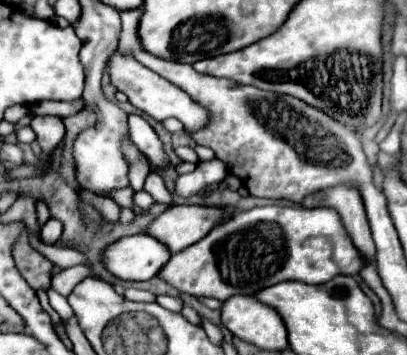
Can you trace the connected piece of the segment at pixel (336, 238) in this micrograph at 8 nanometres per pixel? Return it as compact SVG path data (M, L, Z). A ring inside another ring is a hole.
M264 206L236 212L200 242L172 254L158 276L178 292L226 302L234 294L252 296L286 280L324 284L338 274L356 276L360 266L364 266L364 260L352 246L336 210Z

